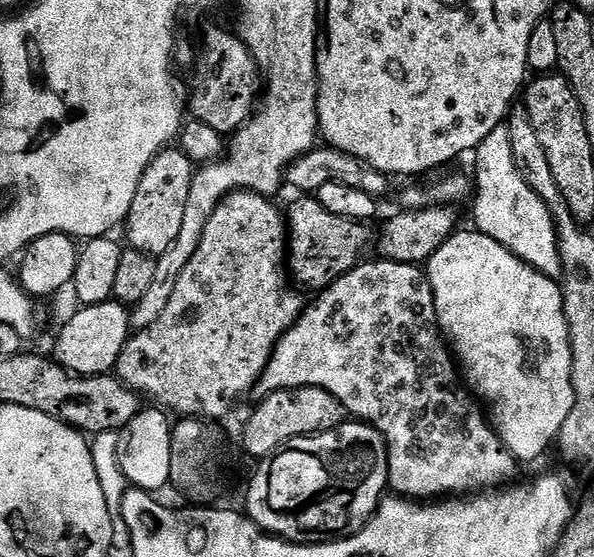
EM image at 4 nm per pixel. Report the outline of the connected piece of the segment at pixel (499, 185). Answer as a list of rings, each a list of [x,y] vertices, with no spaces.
[[[505,124],[498,125],[487,139],[482,140],[472,153],[474,157],[475,230],[486,234],[504,246],[514,257],[529,265],[531,270],[550,280],[562,278],[557,225],[550,209],[526,183],[512,159],[510,130]]]

